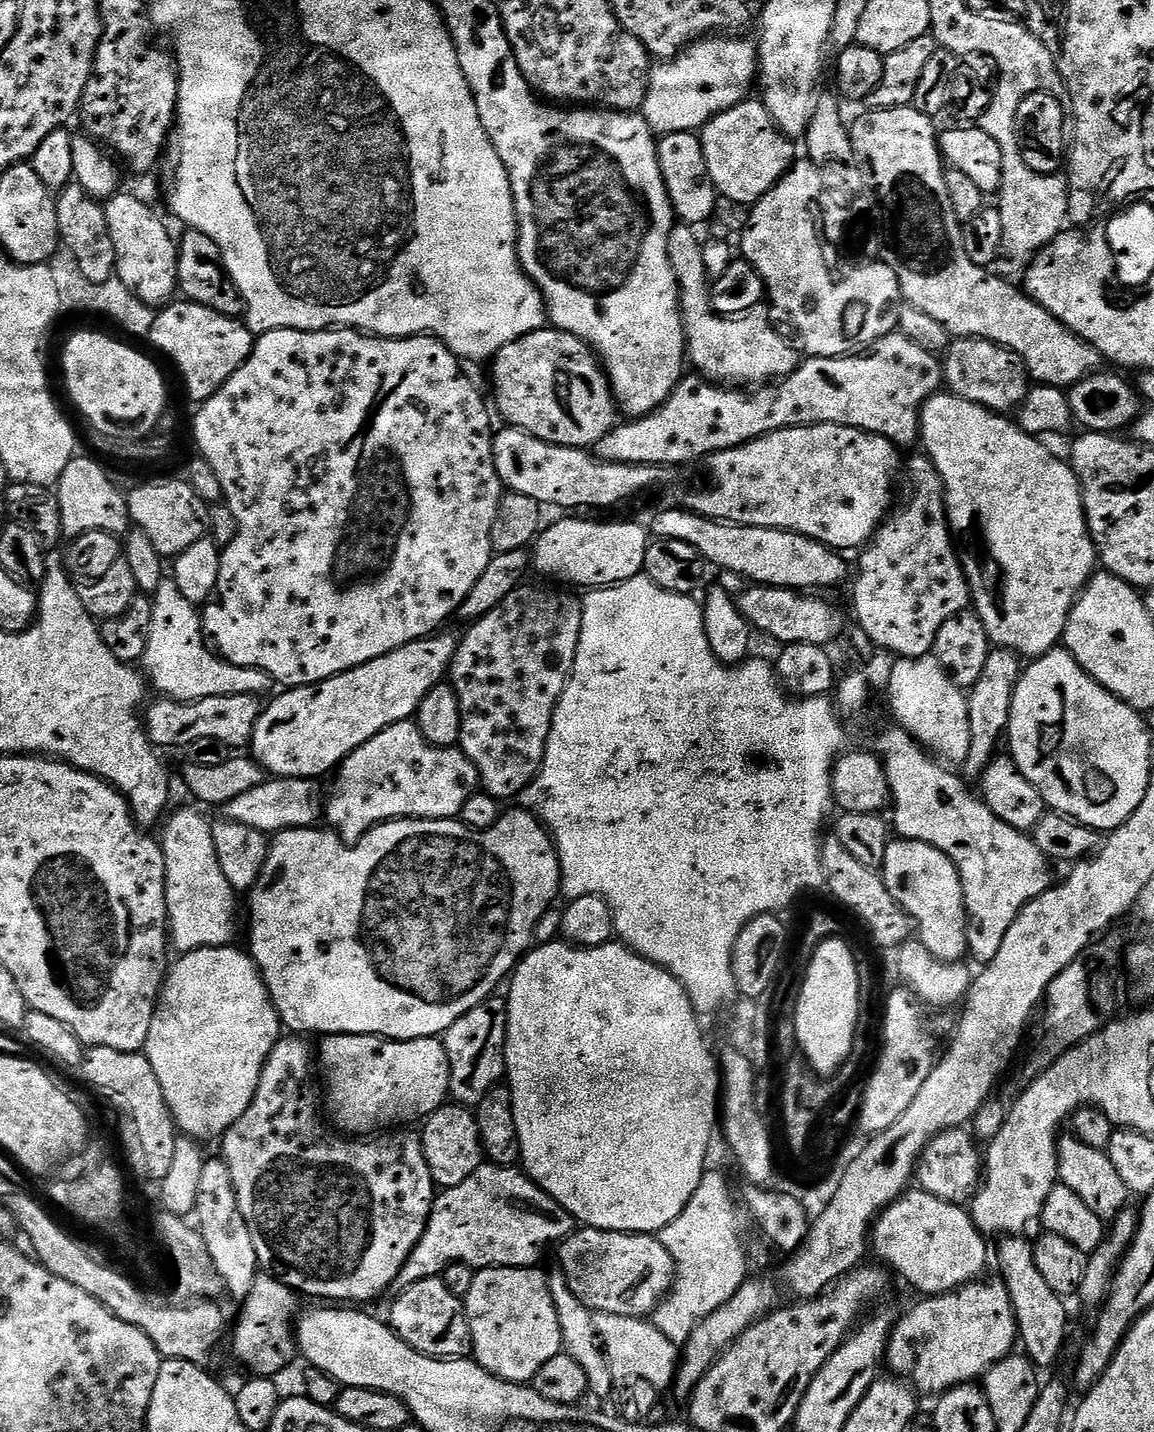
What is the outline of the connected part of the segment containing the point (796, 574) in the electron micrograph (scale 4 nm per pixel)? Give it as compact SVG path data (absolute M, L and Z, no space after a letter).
M680 506L658 513L650 523L650 532L658 540L686 542L694 546L694 550L698 550L698 554L709 565L717 564L728 572L737 572L753 585L769 584L775 588L816 590L812 588L832 588L844 579L847 581L850 576L850 564L848 568L837 549L811 540L809 536L783 532L777 528L722 524Z

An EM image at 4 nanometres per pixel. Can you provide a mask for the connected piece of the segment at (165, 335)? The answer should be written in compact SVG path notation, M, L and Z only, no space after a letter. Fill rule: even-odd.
M180 298L157 311L150 343L161 348L176 363L189 398L203 402L209 400L250 358L254 333L243 319L218 314L218 310Z

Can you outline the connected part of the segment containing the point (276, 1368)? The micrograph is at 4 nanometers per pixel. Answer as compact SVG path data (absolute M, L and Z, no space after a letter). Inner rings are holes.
M271 1274L257 1275L254 1286L244 1302L239 1305L240 1317L236 1325L231 1325L230 1340L232 1336L232 1352L240 1364L249 1368L249 1373L256 1376L269 1378L279 1377L283 1368L292 1364L292 1359L297 1359L296 1333L294 1325L298 1320L296 1312L297 1293L281 1280Z

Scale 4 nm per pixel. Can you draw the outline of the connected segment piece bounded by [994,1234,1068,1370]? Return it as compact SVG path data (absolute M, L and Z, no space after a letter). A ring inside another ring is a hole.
M1008 1234L1003 1237L1004 1240L997 1248L994 1248L994 1260L1000 1263L1000 1272L1002 1283L1008 1288L1008 1293L1014 1306L1016 1315L1016 1330L1018 1333L1019 1343L1022 1345L1023 1355L1027 1356L1037 1369L1045 1370L1060 1356L1060 1351L1064 1348L1064 1339L1068 1336L1068 1308L1065 1297L1054 1294L1050 1290L1049 1284L1042 1278L1038 1266L1034 1266L1034 1250L1032 1249L1033 1241L1023 1240L1025 1237L1020 1234Z

